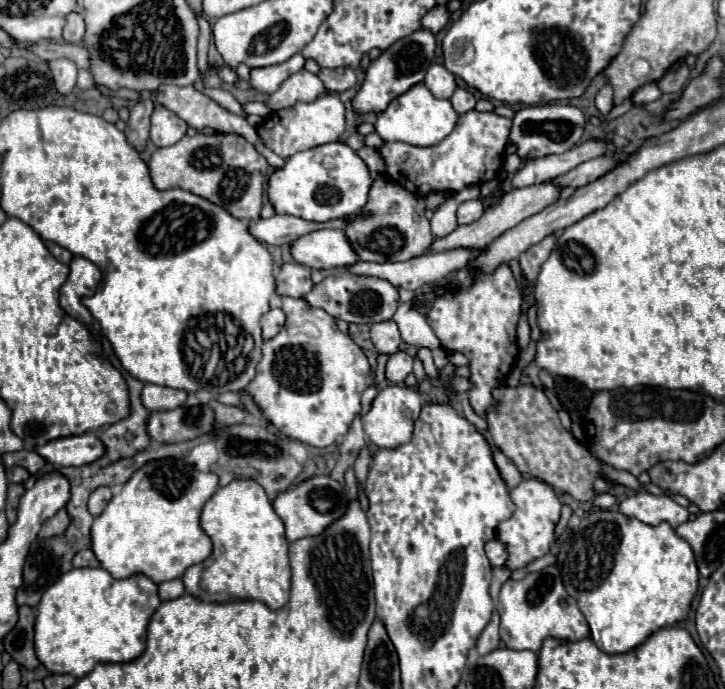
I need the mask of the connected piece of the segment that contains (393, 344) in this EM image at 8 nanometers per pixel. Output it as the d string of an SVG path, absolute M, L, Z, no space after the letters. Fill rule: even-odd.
M384 320L384 322L372 324L370 326L370 338L372 338L376 350L384 352L384 354L398 352L398 346L402 342L400 330L398 330L394 320Z

